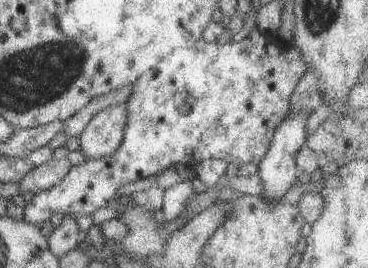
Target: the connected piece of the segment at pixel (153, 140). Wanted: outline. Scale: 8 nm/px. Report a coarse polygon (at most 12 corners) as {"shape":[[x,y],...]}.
{"shape":[[254,28],[134,82],[114,154],[22,221],[92,216],[173,166],[260,164],[307,66]]}

